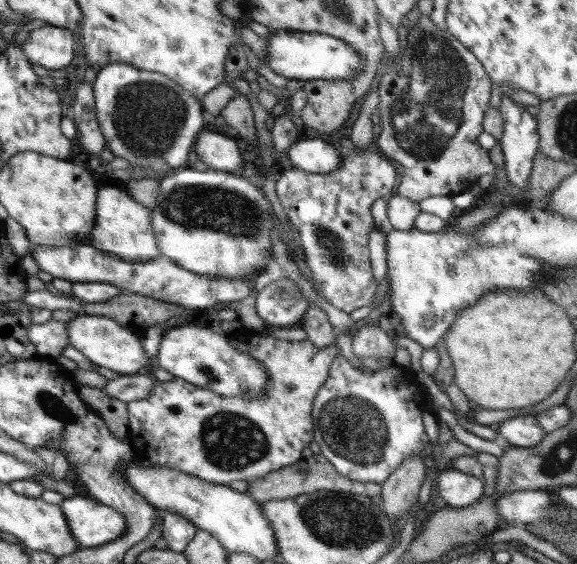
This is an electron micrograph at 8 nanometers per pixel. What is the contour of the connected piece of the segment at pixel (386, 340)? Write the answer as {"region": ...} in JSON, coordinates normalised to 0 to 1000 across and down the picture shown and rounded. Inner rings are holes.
{"region":[[[631,576],[617,587],[610,622],[620,637],[645,633],[681,638],[688,615],[655,576]]]}

